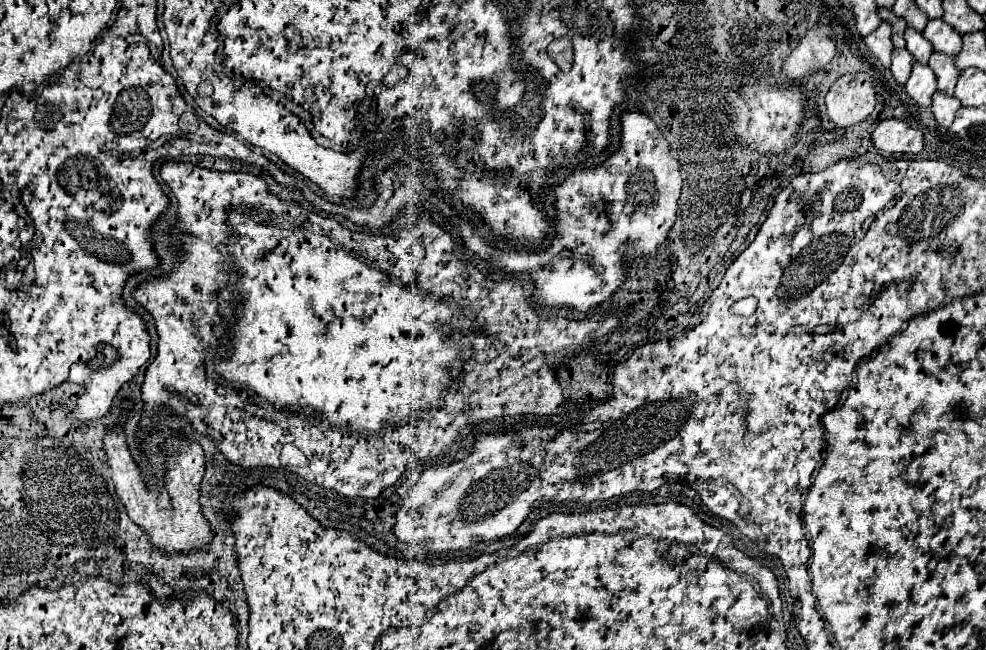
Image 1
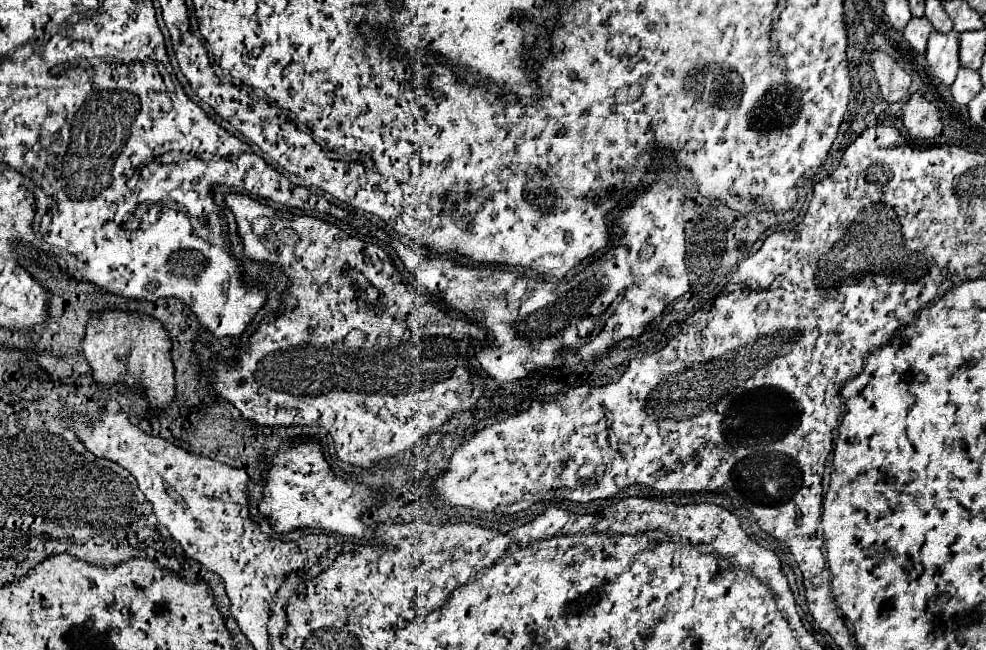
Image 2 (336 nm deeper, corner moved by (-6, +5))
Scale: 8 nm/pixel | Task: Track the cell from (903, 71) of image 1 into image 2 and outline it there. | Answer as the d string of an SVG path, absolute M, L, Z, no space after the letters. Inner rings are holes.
M912 17L904 29L904 39L908 41L908 45L918 51L918 53L924 53L926 51L926 43L928 43L928 35L932 33L932 25L920 17Z

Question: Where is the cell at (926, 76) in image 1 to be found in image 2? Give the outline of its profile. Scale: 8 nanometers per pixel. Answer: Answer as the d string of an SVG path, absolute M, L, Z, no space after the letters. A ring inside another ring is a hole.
M932 31L930 39L928 39L926 61L928 61L932 75L938 77L946 87L950 87L960 69L958 33L952 31L952 35L940 35L940 33Z

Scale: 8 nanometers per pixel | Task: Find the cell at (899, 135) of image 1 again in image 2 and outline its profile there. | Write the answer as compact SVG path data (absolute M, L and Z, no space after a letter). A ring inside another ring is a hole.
M912 93L902 107L902 123L912 137L936 137L942 133L940 111L920 93Z

